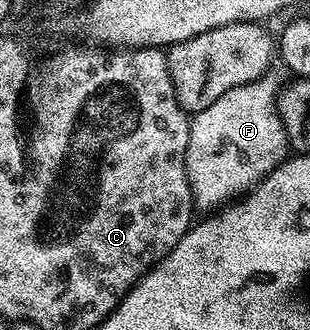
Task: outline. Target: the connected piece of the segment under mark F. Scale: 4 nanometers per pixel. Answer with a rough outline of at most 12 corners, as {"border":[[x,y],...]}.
{"border":[[278,77],[191,117],[197,209],[251,192],[289,155]]}

